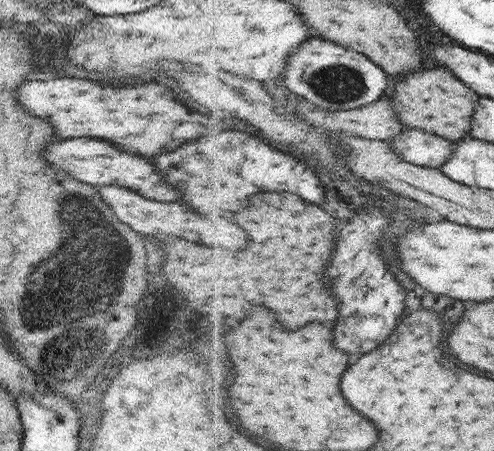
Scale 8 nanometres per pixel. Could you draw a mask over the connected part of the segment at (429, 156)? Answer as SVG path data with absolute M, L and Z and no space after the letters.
M406 128L396 139L390 140L390 144L400 158L434 168L442 168L456 153L456 141L422 129Z

